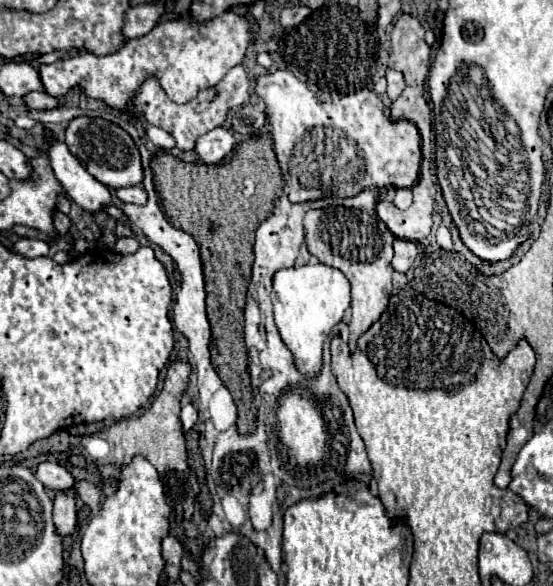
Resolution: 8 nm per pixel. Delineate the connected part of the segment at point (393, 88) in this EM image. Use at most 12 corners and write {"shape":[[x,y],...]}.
{"shape":[[388,70],[388,96],[394,102],[404,90],[404,78]]}

